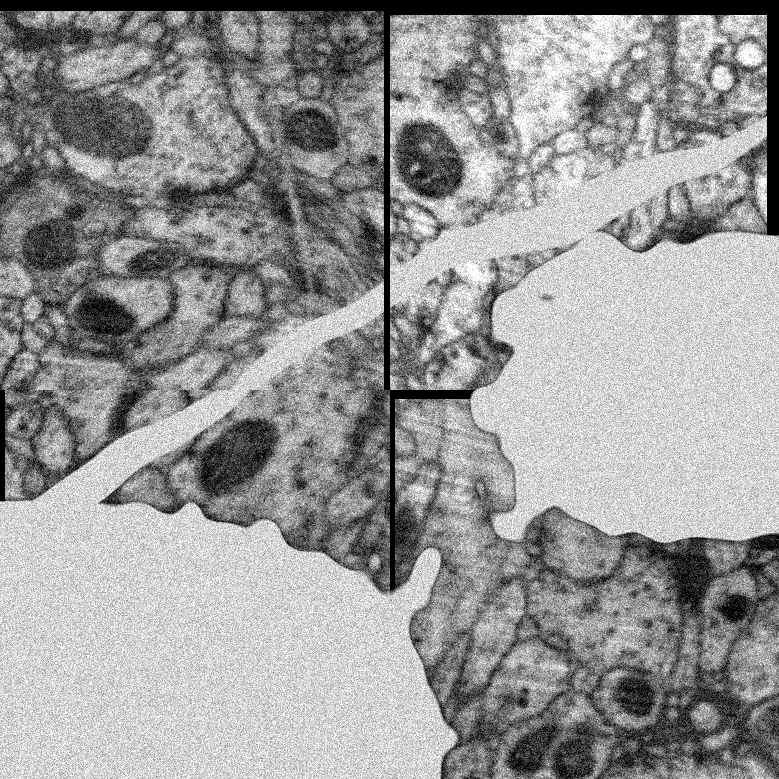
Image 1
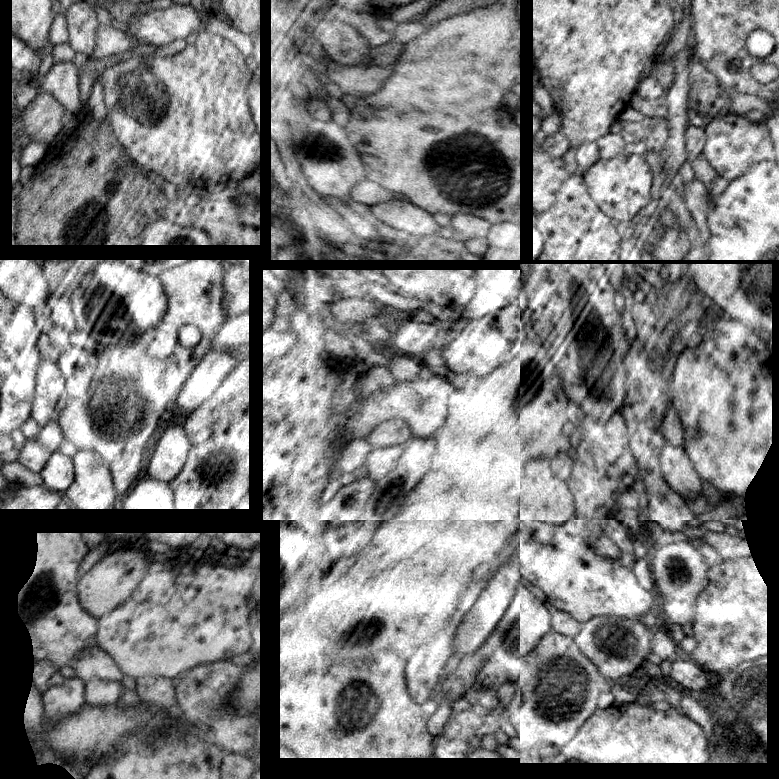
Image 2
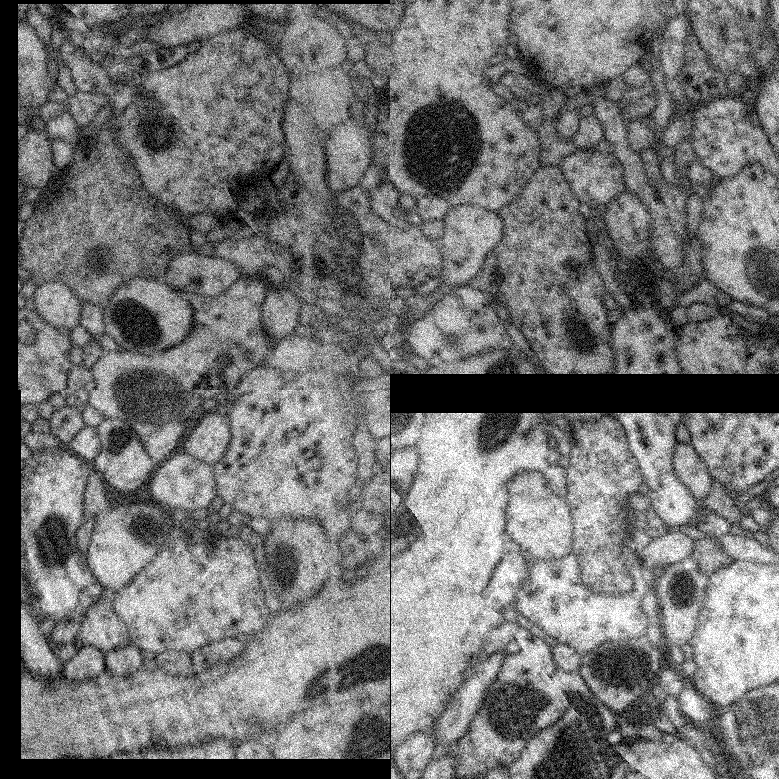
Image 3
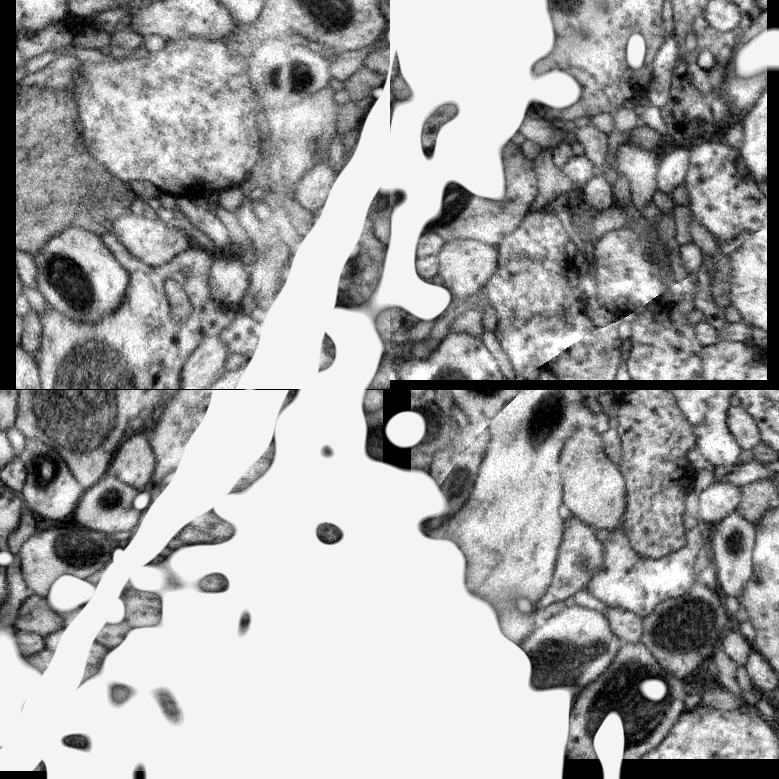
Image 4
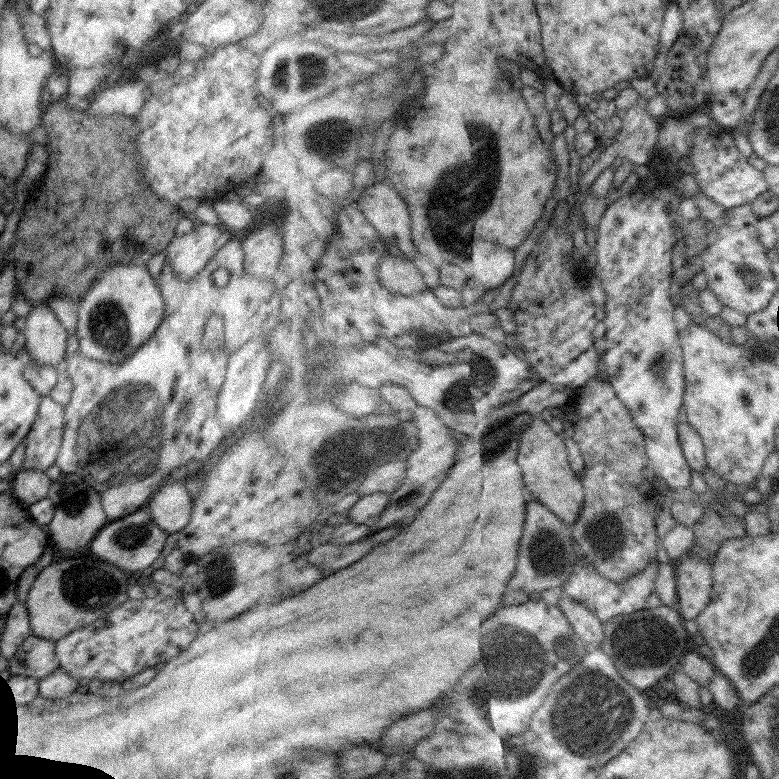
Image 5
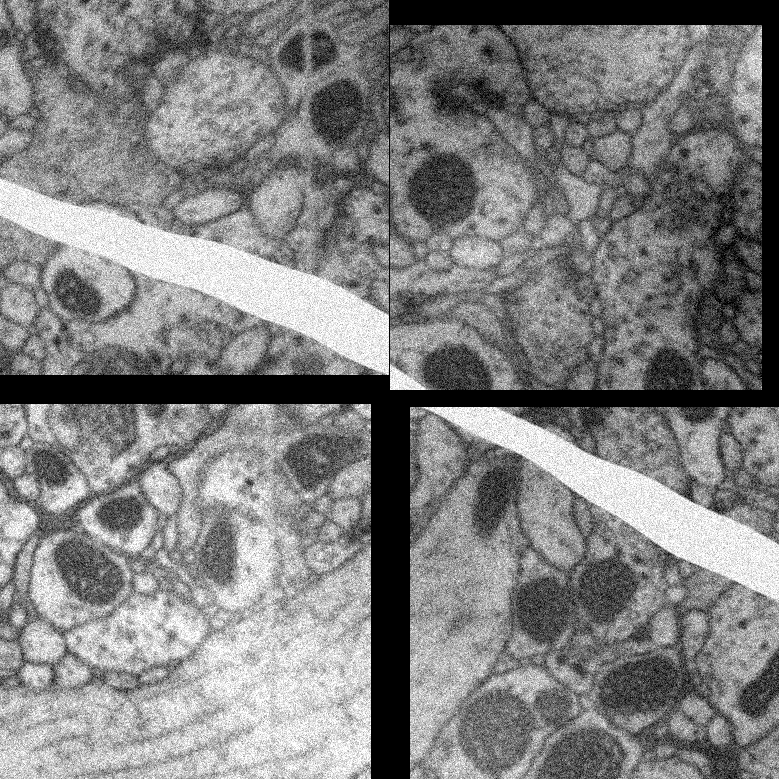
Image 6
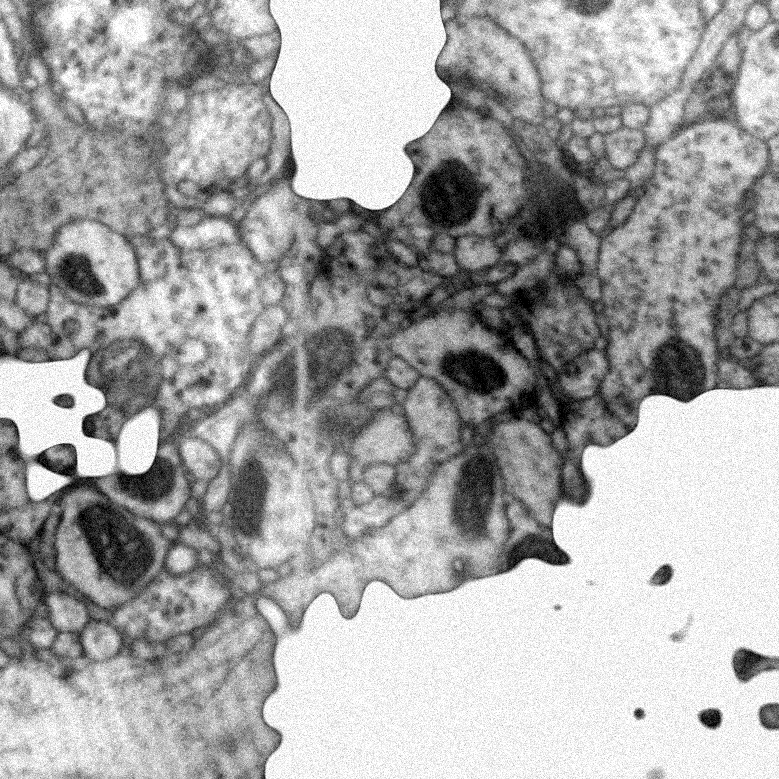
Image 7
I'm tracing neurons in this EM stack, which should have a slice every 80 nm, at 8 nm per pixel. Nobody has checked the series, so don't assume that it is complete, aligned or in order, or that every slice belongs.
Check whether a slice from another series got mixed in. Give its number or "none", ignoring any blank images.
none

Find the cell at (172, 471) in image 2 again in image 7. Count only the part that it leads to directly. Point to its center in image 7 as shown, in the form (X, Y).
(197, 456)

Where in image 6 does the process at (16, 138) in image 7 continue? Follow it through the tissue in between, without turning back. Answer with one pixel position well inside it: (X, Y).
(8, 90)

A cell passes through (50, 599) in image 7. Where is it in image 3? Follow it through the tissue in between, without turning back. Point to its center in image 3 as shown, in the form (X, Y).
(100, 626)

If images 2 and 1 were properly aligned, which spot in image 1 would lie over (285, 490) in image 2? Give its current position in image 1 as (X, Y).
(309, 459)

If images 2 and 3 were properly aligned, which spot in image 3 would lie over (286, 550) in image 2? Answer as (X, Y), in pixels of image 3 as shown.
(303, 561)

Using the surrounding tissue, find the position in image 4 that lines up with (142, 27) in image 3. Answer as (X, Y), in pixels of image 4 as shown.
(97, 11)

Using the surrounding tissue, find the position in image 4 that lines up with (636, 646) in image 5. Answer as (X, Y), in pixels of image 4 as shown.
(675, 628)

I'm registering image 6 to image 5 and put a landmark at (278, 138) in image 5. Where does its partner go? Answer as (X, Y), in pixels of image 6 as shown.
(292, 108)

